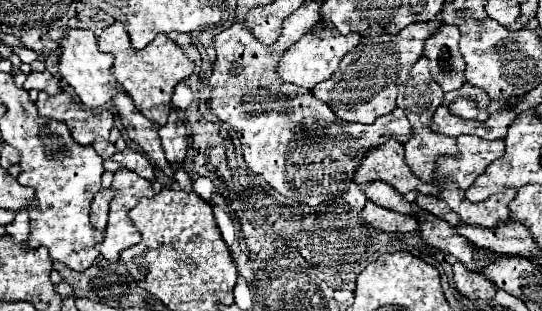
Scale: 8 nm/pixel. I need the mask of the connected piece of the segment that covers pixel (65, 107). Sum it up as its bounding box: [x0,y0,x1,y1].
[36,92,114,146]

